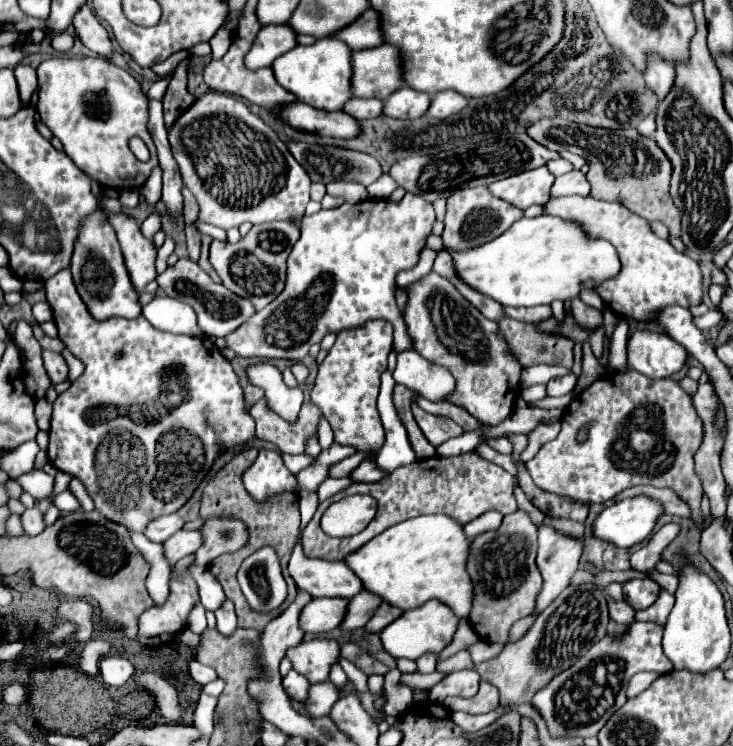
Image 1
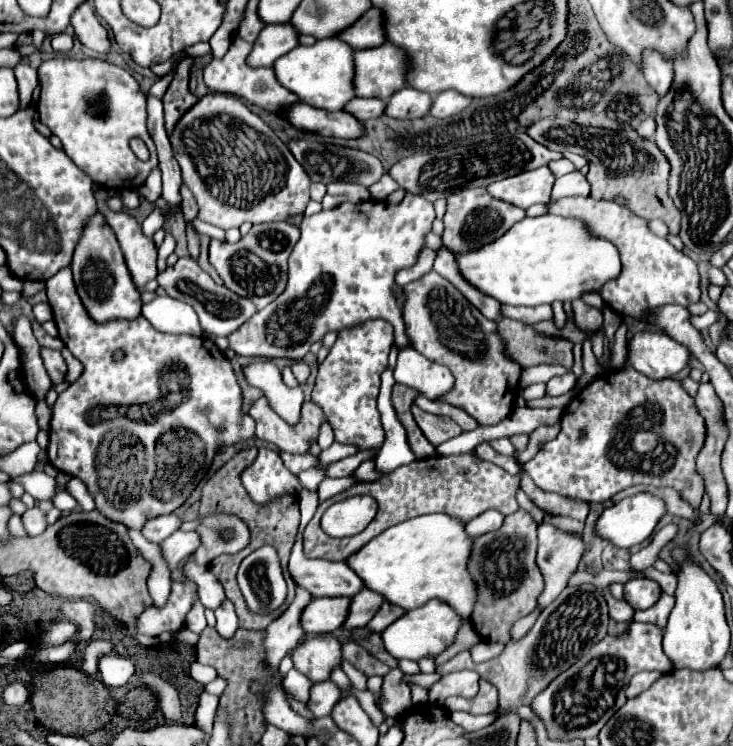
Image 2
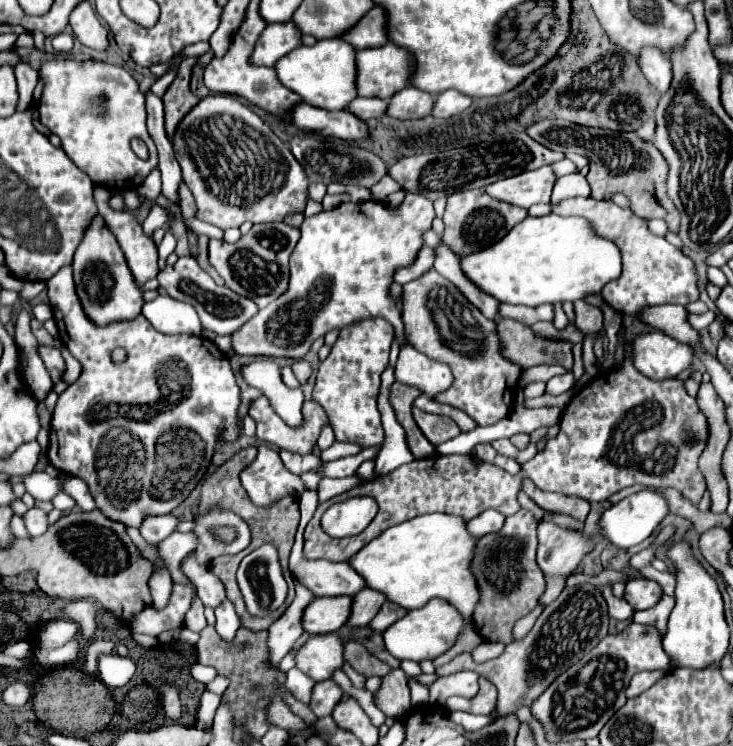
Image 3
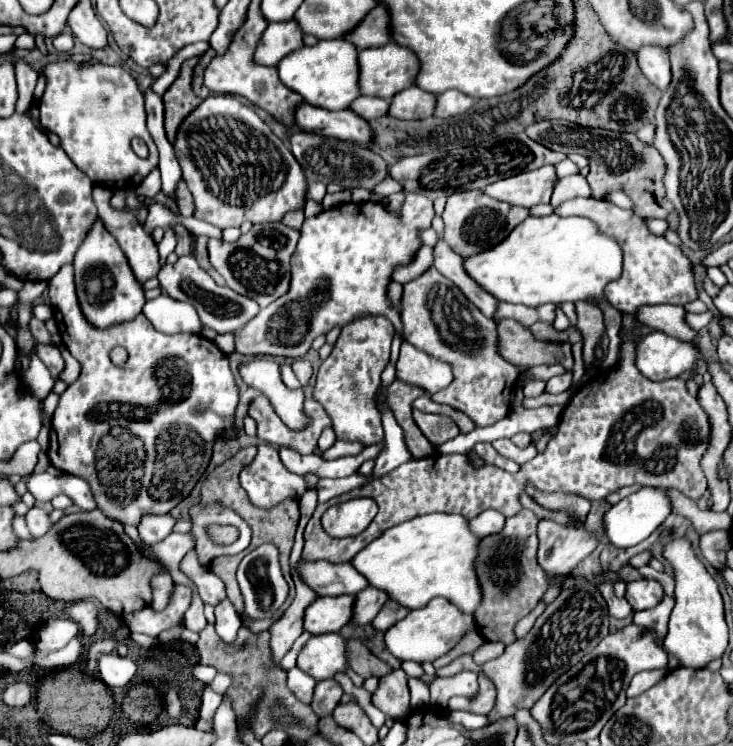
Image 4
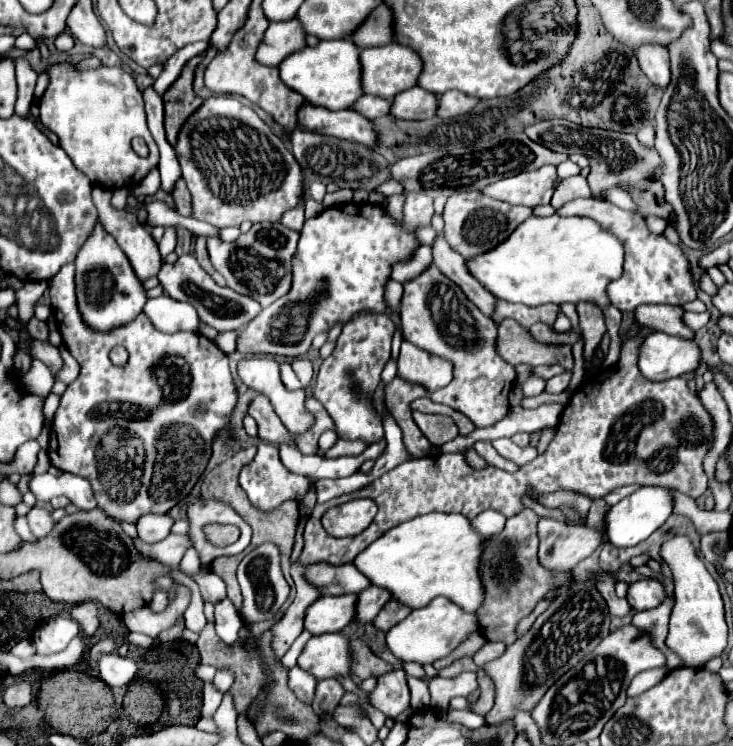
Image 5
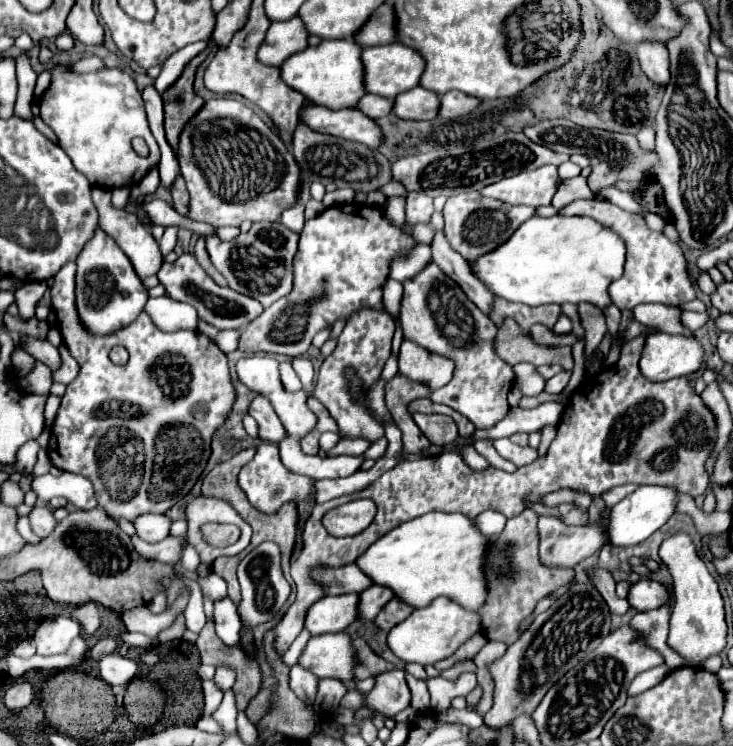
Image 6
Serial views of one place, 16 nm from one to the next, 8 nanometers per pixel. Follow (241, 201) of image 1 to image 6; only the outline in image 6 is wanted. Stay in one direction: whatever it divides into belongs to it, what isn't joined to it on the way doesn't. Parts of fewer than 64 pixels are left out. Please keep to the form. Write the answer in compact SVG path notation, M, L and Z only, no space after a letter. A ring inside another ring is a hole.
M206 100L196 116L192 116L192 120L188 120L188 124L182 128L176 152L182 176L190 192L190 216L194 220L202 220L212 226L240 226L244 220L276 222L284 210L296 206L296 196L302 188L300 166L296 164L290 148L282 142L282 138L278 138L252 108L238 100Z

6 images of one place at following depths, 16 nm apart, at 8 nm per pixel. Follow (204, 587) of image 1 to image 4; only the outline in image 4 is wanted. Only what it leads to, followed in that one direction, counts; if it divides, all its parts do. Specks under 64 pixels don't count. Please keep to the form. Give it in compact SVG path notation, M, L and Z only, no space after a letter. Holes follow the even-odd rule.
M190 550L184 556L184 560L180 564L180 570L184 574L188 574L188 578L198 586L198 594L200 594L200 598L202 598L204 604L218 606L226 598L224 582L216 574L212 574L208 568L204 568L204 566L198 564L194 550Z

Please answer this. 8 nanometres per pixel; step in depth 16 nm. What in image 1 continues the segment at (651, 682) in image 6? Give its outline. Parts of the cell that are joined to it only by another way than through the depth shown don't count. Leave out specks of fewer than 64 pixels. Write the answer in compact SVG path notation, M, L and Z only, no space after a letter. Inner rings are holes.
M640 672L634 675L628 683L628 688L626 691L628 698L633 698L643 692L652 684L660 674L655 672Z

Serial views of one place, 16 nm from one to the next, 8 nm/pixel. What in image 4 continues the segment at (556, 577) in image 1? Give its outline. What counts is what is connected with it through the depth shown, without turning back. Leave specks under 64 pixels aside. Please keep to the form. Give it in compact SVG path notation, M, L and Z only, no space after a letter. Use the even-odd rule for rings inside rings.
M540 520L538 522L538 564L544 568L544 572L548 572L550 584L548 584L548 592L542 596L542 602L550 604L558 598L560 590L564 588L564 578L574 572L574 568L578 566L578 562L582 562L594 548L596 548L596 540L594 536L586 534L584 528L564 528L552 520Z

